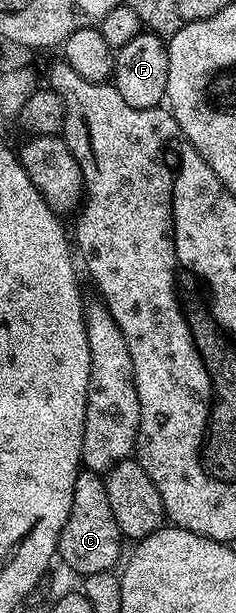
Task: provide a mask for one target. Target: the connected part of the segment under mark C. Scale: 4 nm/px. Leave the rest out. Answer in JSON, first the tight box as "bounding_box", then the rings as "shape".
{"bounding_box":[57,471,123,573],"shape":[[[82,471],[75,479],[75,495],[71,499],[71,515],[59,535],[57,555],[77,573],[108,573],[118,568],[123,538],[115,515],[111,515],[111,503],[107,500],[105,478],[100,473]]]}

